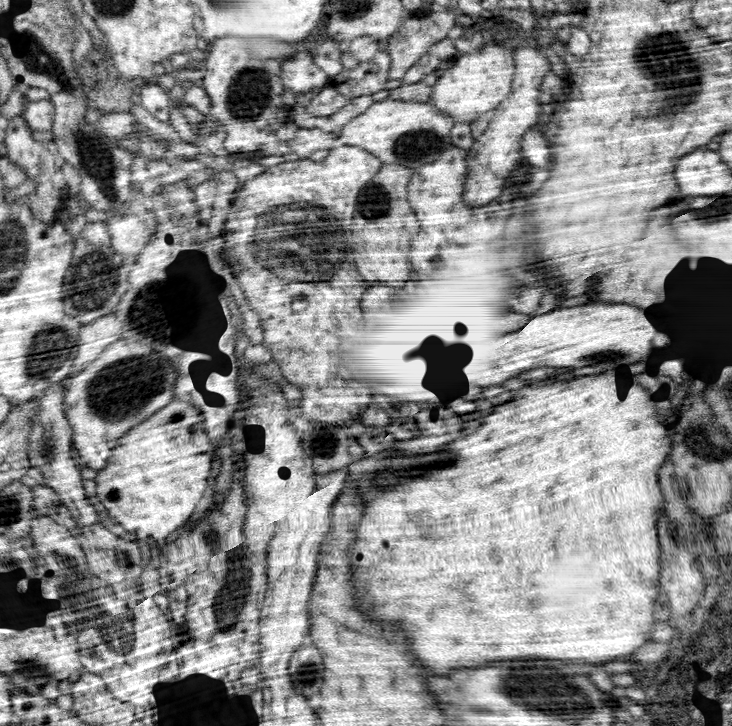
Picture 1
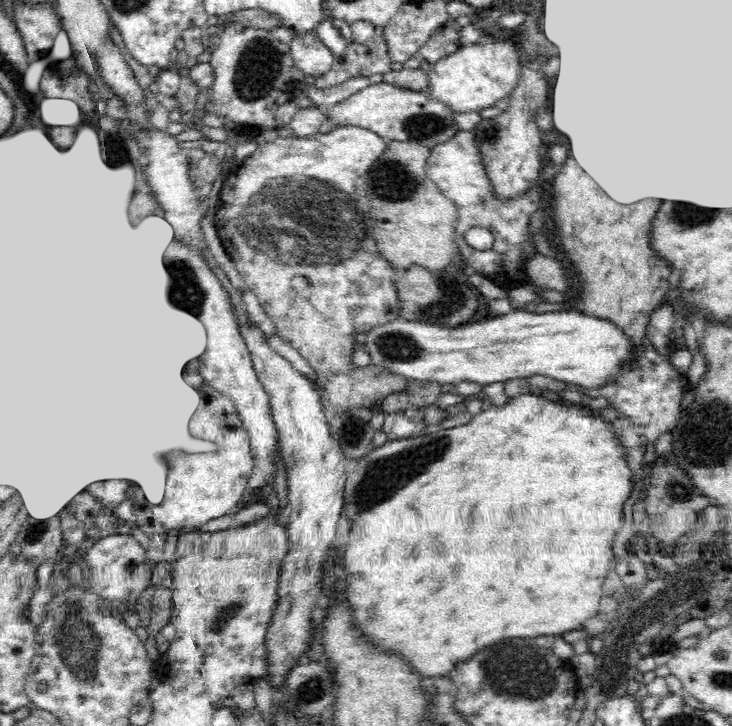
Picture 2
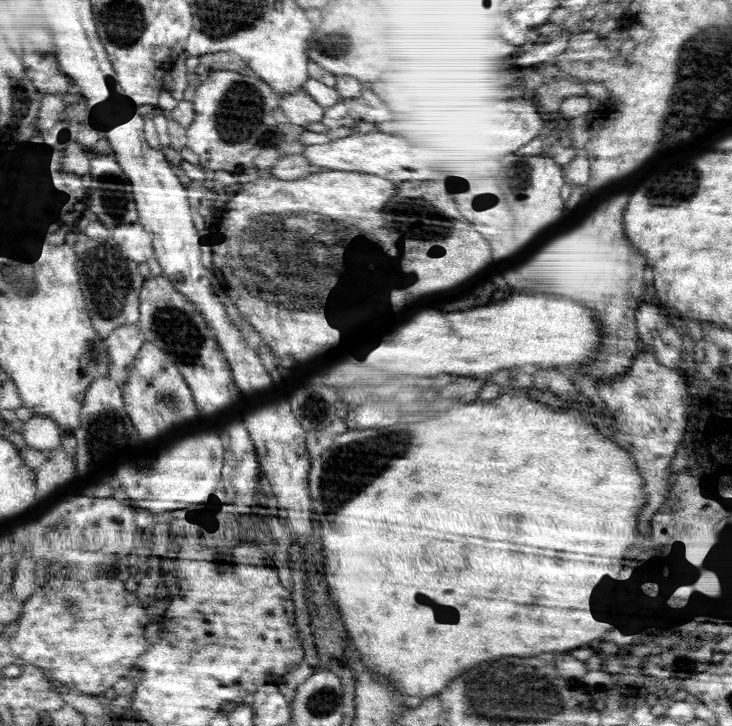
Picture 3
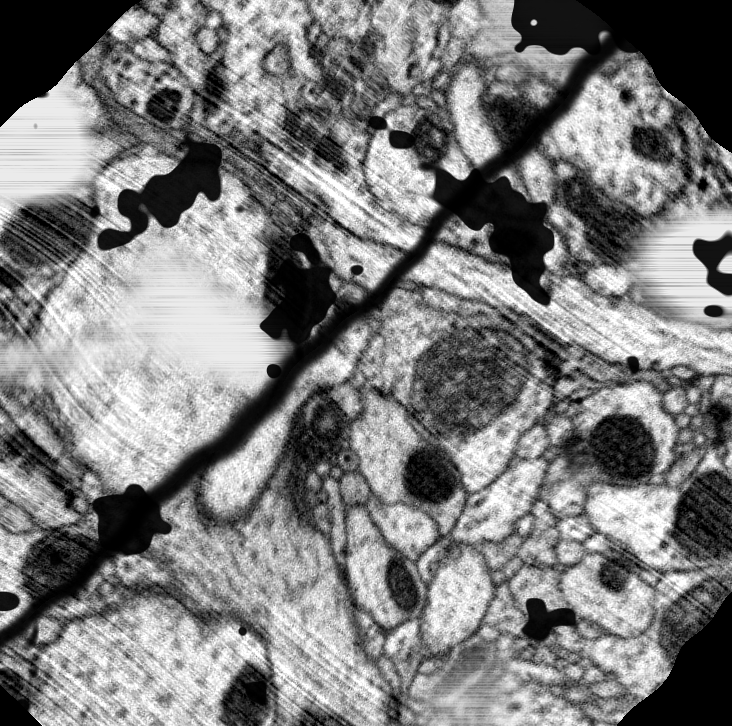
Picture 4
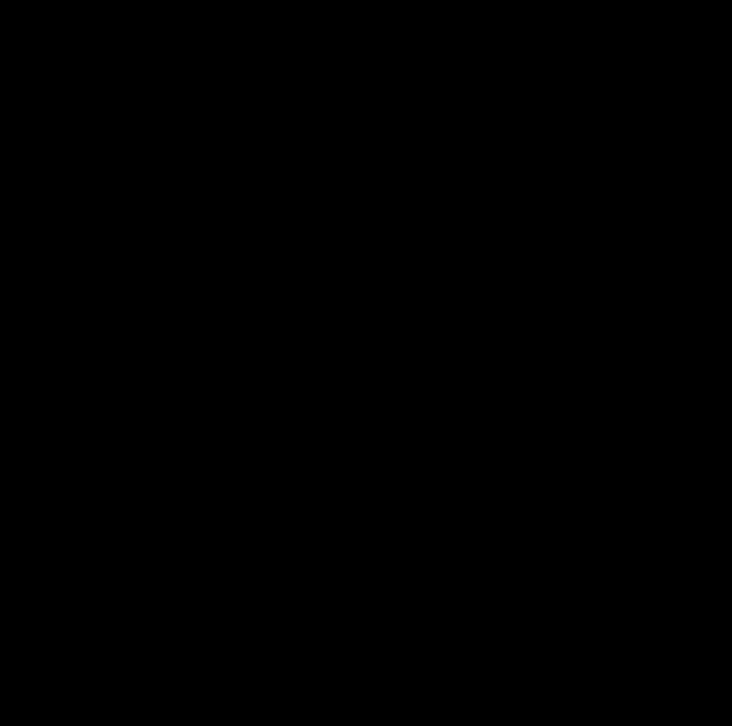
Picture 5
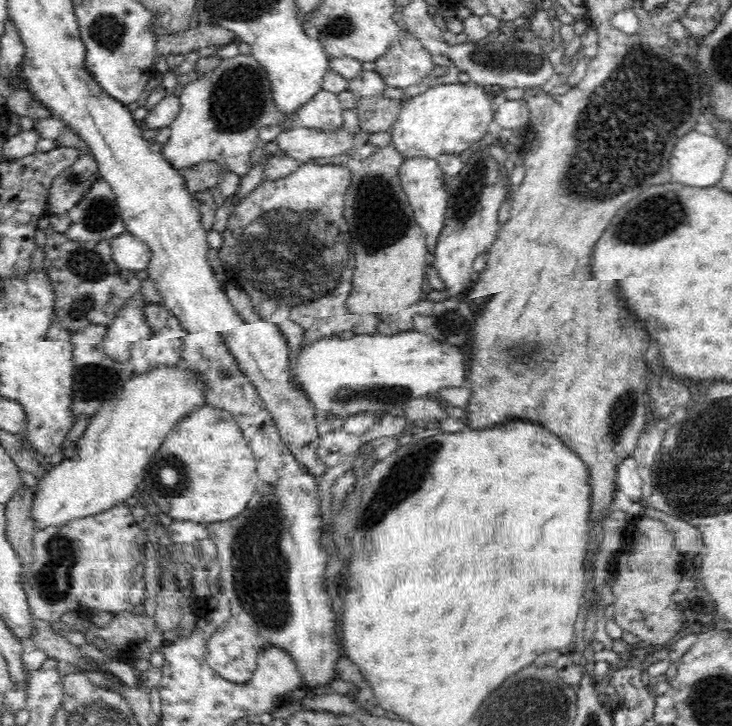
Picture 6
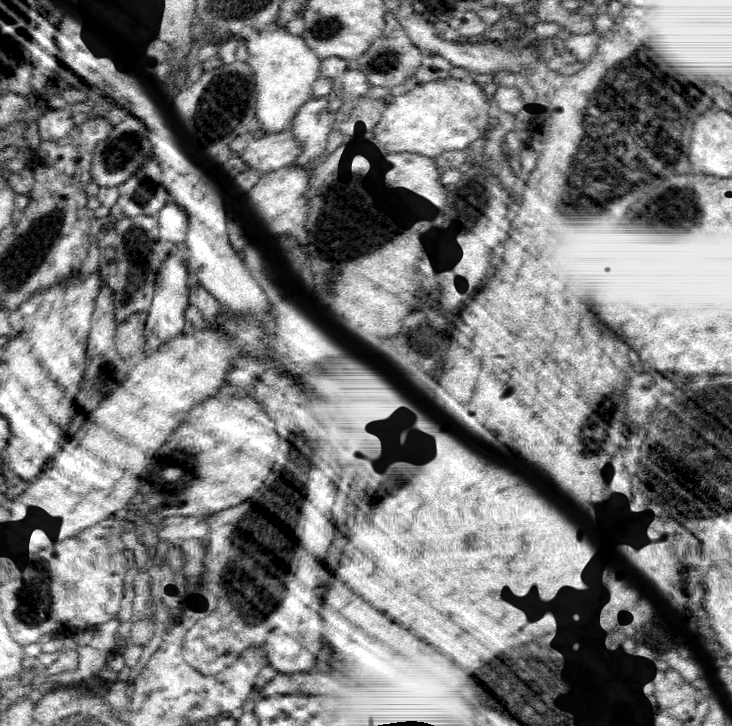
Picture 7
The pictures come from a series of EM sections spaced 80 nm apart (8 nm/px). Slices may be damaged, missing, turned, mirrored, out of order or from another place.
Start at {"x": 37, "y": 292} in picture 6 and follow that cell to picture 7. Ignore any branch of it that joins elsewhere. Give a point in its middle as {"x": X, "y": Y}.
{"x": 39, "y": 380}

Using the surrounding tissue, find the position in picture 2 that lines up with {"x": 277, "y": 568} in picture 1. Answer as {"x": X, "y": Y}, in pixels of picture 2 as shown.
{"x": 284, "y": 584}

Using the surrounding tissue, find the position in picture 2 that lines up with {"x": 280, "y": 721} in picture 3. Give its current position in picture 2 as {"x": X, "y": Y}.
{"x": 254, "y": 720}

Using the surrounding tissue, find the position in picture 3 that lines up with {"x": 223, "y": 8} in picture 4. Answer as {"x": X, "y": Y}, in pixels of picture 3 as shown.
{"x": 202, "y": 725}

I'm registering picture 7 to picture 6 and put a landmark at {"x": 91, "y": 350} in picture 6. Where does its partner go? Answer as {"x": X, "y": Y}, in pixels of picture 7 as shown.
{"x": 104, "y": 349}

